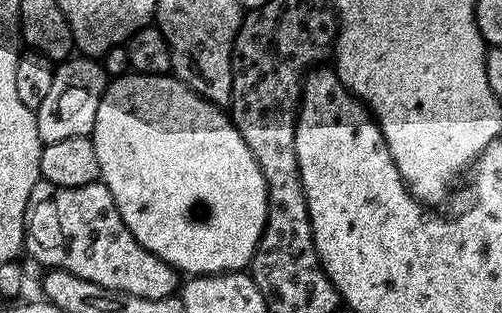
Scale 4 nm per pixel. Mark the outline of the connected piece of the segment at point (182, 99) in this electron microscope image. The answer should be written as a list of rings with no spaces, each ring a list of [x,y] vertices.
[[[131,71],[124,77],[113,78],[103,91],[96,107],[96,123],[92,140],[96,147],[96,160],[100,163],[101,184],[108,187],[120,211],[120,219],[124,219],[128,231],[132,231],[134,238],[148,251],[152,251],[152,255],[164,259],[182,275],[232,273],[245,270],[249,266],[266,226],[266,212],[268,211],[266,184],[252,151],[248,151],[248,143],[244,143],[240,131],[236,131],[233,121],[219,106],[205,101],[199,93],[194,93],[183,81],[179,81],[173,75],[161,77]]]

